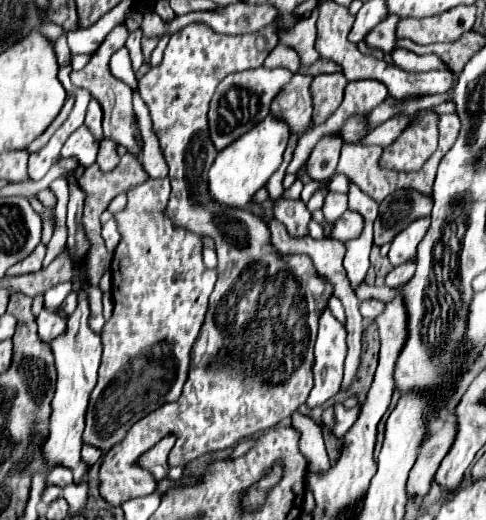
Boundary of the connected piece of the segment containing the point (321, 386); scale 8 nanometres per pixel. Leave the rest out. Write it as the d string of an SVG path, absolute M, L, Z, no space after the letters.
M324 309L320 315L320 329L314 347L314 387L306 401L308 407L326 405L336 395L342 383L346 353L346 325L340 323L330 309Z

